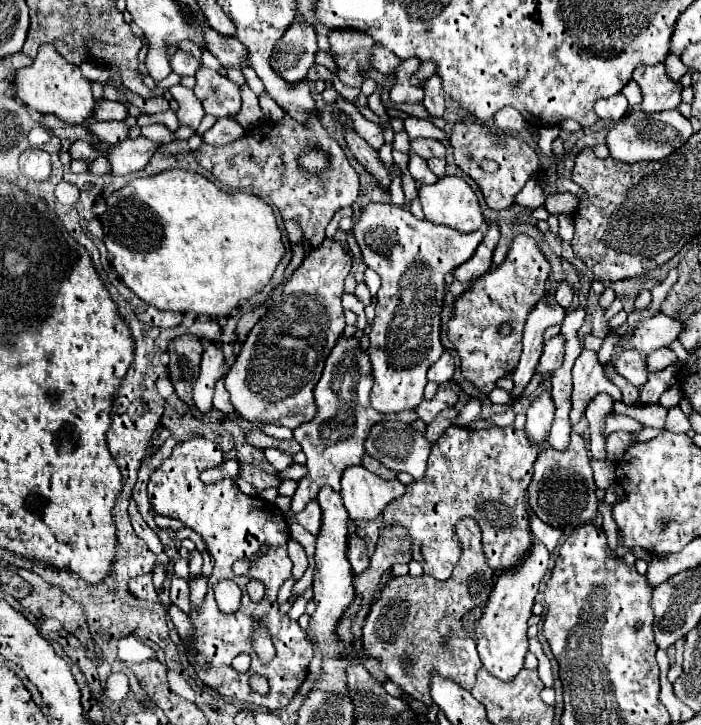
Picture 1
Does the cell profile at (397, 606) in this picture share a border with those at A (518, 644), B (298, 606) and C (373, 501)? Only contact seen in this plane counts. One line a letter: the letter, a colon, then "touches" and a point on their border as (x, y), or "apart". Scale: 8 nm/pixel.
A: touches (477, 652)
B: apart
C: apart

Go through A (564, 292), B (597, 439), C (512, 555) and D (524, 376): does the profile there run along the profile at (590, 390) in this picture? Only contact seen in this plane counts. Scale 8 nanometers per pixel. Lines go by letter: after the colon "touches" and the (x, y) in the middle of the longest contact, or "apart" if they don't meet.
A: apart
B: touches (593, 397)
C: touches (572, 388)
D: apart

